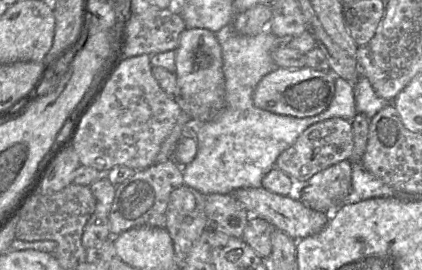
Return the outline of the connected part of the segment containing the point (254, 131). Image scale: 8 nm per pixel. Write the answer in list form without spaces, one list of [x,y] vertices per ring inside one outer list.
[[[232,23],[222,27],[215,33],[222,49],[223,73],[225,79],[224,106],[211,119],[202,123],[191,123],[185,134],[194,136],[198,149],[192,163],[183,166],[183,184],[192,187],[204,195],[232,194],[240,188],[262,187],[263,177],[275,167],[278,156],[289,148],[302,132],[312,124],[333,117],[341,117],[352,121],[357,114],[354,97],[354,85],[338,77],[335,80],[334,96],[326,110],[310,117],[294,117],[290,115],[275,114],[260,108],[253,103],[253,93],[260,80],[276,68],[271,57],[271,51],[287,40],[282,40],[267,29],[257,35],[246,36],[239,34]]]

